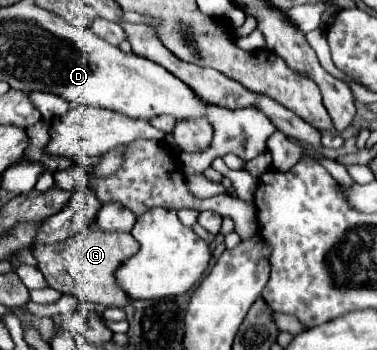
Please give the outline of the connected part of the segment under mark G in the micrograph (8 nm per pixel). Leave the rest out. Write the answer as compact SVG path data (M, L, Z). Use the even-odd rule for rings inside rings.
M86 229L86 233L78 233L72 239L66 239L66 243L58 243L58 247L32 247L32 255L36 257L38 269L46 277L48 285L62 295L70 293L80 301L98 303L104 307L126 307L132 299L122 291L114 273L126 259L136 255L138 249L140 243L130 233L102 235L102 231Z

